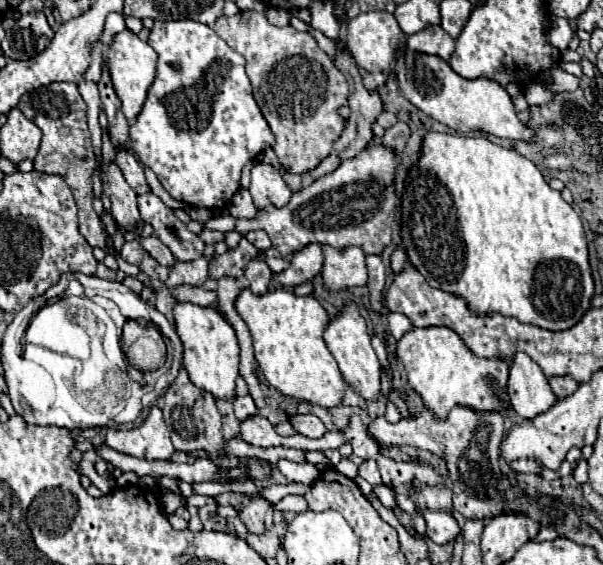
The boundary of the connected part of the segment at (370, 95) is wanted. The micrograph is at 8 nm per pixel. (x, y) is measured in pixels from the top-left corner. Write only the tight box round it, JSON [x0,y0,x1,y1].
[281,48,383,192]

